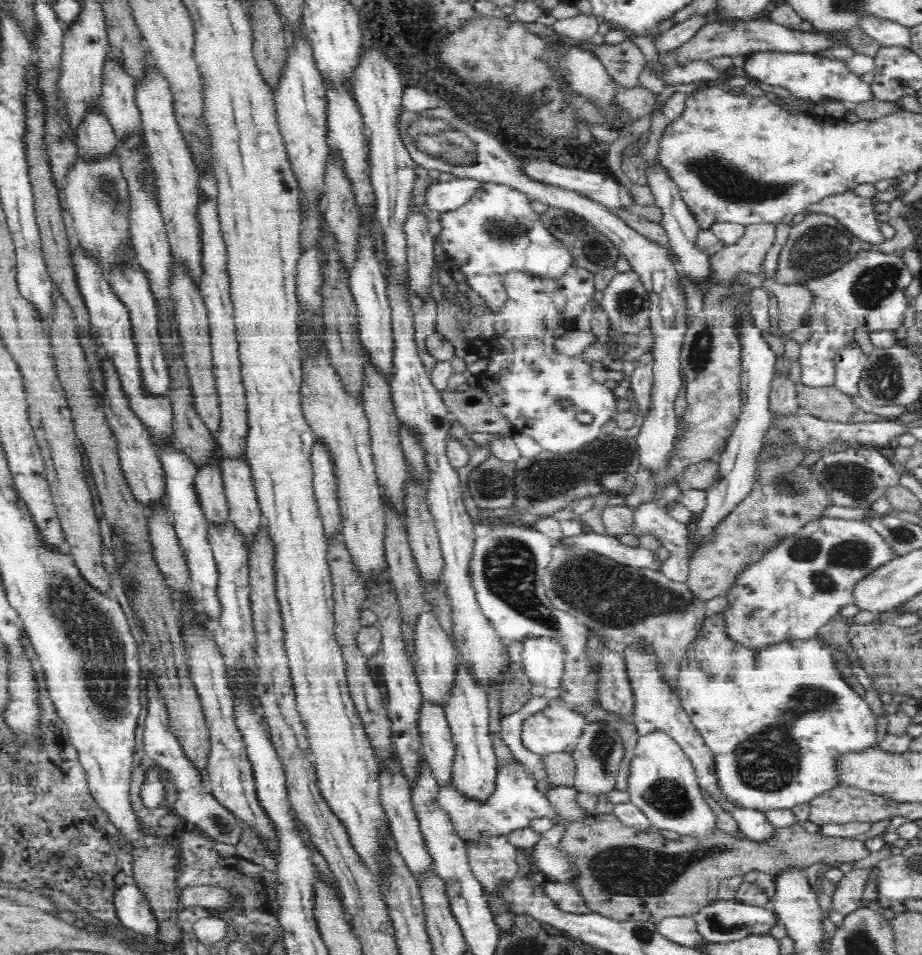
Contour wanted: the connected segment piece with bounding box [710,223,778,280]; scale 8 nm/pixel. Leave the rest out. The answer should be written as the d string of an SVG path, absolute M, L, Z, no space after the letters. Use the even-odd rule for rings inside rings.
M778 223L745 227L745 233L738 242L724 245L722 250L711 256L710 262L716 269L716 279L733 280L740 271L759 276L764 256L776 240L776 228Z

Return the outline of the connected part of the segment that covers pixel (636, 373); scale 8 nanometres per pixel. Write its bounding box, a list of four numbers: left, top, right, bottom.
[630,353,653,416]

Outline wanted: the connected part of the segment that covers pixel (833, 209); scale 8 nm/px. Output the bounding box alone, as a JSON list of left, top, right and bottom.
[807,192,886,245]

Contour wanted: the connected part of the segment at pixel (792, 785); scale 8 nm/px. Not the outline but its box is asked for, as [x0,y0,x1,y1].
[675,613,880,814]

